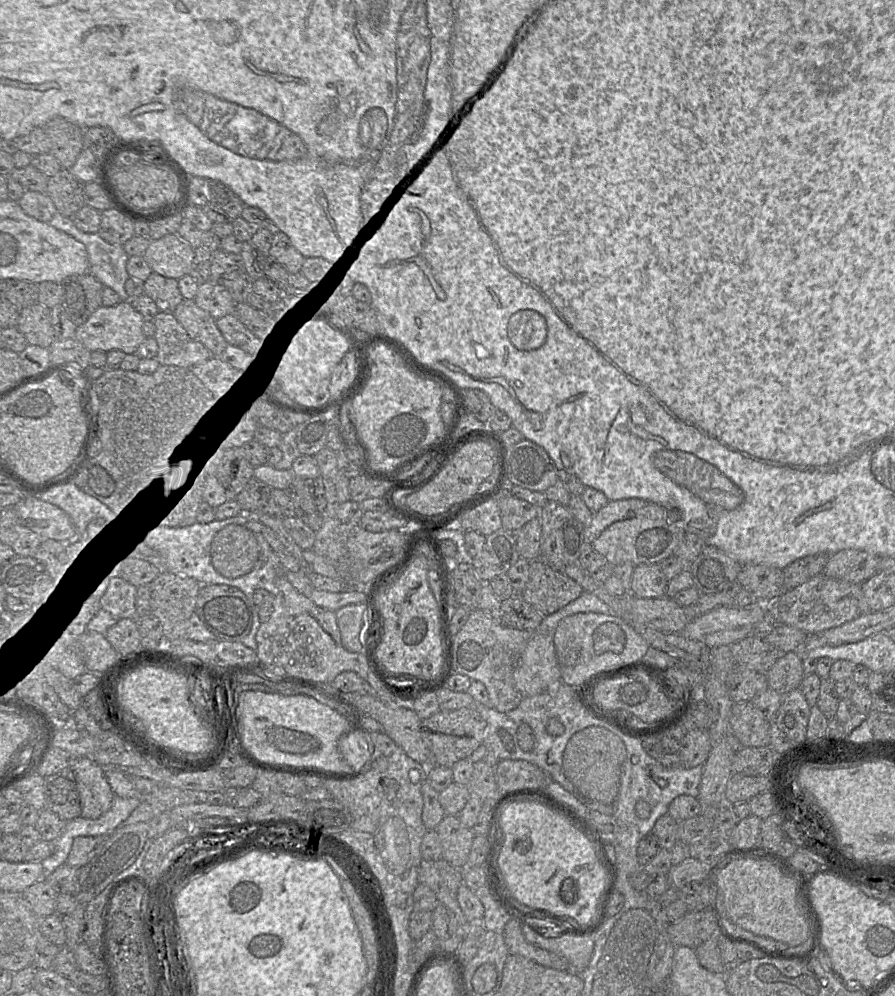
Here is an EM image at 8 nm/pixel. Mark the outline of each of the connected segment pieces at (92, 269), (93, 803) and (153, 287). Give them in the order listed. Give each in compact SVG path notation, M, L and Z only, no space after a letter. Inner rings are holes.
M58 212L49 221L49 224L83 243L88 252L89 272L104 287L115 290L122 301L129 301L125 290L125 282L130 277L127 272L129 255L123 245L111 244L104 240L99 233L86 233L79 230L72 218L65 217Z
M91 757L76 758L74 764L71 767L67 767L67 768L72 768L75 775L76 784L80 796L81 817L87 819L96 819L101 815L103 815L110 808L112 800L114 798L114 794L106 779L106 775L103 768L99 766L96 762L94 762Z
M151 272L144 281L144 294L156 304L159 312L172 313L182 301L183 296L178 288L178 279L164 277Z

